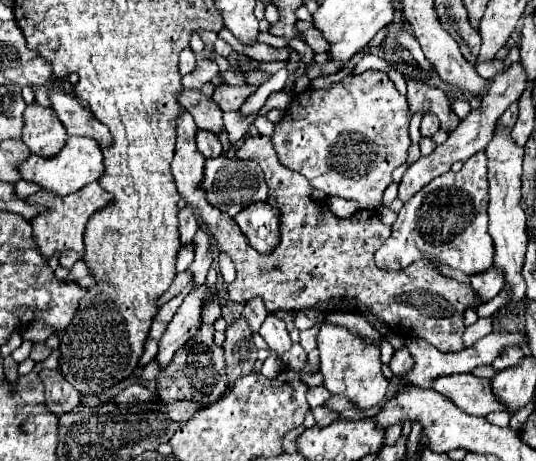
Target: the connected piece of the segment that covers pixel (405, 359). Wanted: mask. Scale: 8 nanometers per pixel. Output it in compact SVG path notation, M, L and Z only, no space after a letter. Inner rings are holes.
M405 347L399 349L399 351L395 351L393 359L389 361L389 367L391 367L393 375L403 375L403 373L407 373L407 371L413 367L413 357L411 357L411 353L409 353Z

